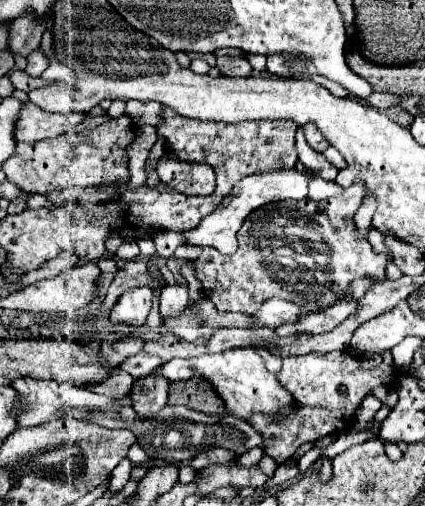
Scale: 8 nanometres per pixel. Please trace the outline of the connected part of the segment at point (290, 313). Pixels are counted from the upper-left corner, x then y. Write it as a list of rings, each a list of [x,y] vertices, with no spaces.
[[[270,298],[262,302],[262,306],[252,314],[256,326],[254,328],[278,328],[280,324],[294,322],[302,314],[300,306],[292,306],[292,302],[286,302],[282,298]]]

